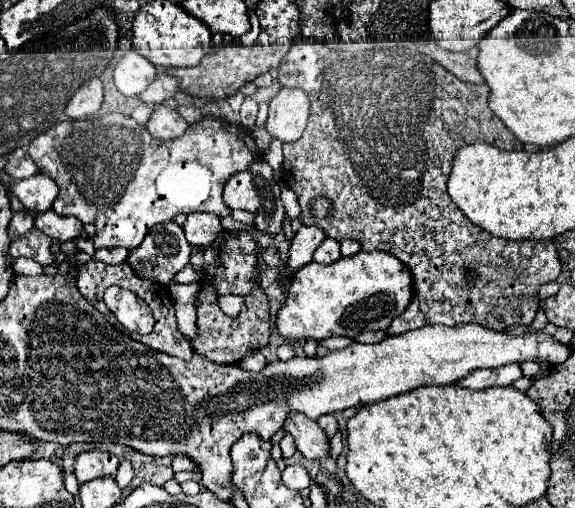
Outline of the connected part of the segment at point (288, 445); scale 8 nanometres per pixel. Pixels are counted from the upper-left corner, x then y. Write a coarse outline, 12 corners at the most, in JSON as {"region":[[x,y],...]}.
{"region":[[285,432],[279,442],[283,458],[291,458],[297,452],[293,436]]}

